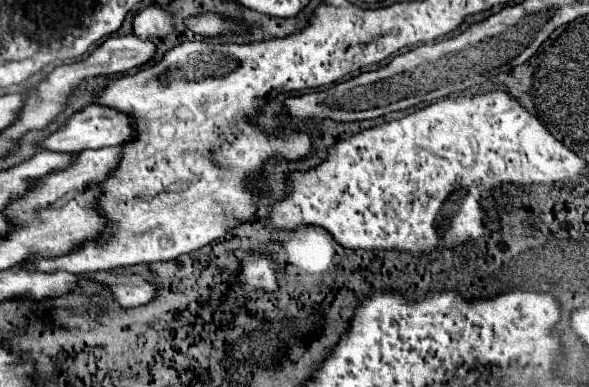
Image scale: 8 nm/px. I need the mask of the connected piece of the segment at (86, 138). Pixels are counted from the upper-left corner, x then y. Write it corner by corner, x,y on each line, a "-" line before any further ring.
90,105
90,107
74,113
68,119
66,127
62,127
60,131
56,131
48,139
44,139
42,145
50,151
80,153
84,149
100,149
100,147
108,147
108,145
122,145
122,141
130,141
132,135
136,135
136,133
132,133
132,123
128,121
128,117
124,117
122,113
108,109
108,107

